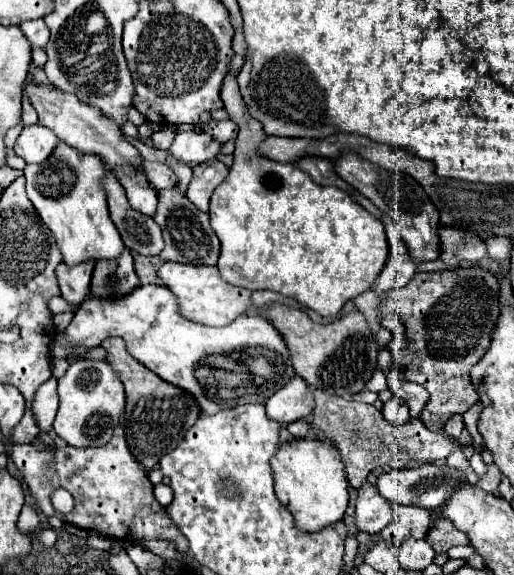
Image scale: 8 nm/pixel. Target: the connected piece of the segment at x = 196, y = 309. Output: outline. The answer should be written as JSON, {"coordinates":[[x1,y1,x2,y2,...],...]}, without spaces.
{"coordinates":[[164,262,158,270,158,276,162,278,164,286,170,288,170,292,176,296,178,312,186,316,188,320,206,324,206,326,226,326,234,322,238,316,248,312,248,306,252,304,252,292,240,286,232,286,220,278,220,272,216,266,190,266,190,264,176,264,176,262]]}

